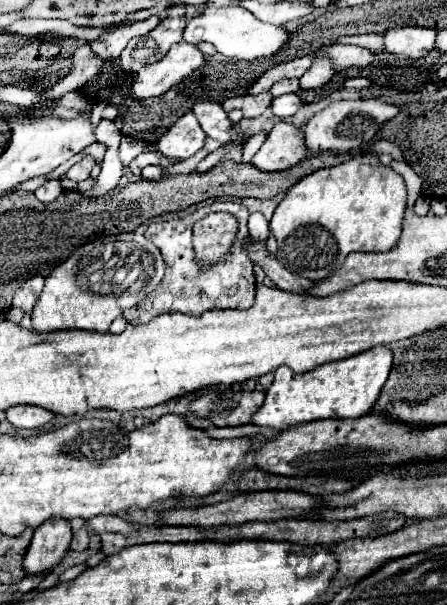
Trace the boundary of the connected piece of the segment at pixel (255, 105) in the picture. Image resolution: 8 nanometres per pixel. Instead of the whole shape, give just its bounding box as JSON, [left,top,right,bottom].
[222,92,272,118]

